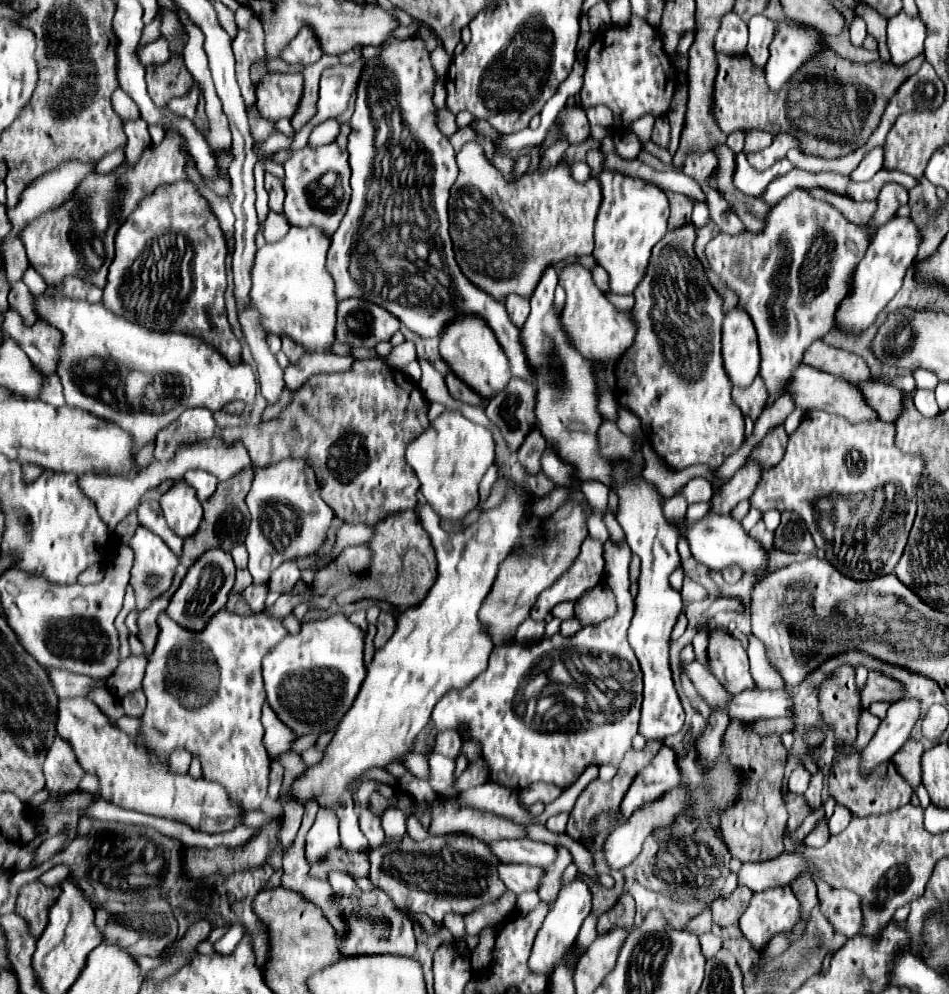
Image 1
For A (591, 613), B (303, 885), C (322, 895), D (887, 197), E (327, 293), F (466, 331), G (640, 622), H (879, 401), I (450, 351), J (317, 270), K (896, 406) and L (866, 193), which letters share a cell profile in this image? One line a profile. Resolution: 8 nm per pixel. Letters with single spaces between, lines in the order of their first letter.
A
B C
D
E J
F I
G
H K
L

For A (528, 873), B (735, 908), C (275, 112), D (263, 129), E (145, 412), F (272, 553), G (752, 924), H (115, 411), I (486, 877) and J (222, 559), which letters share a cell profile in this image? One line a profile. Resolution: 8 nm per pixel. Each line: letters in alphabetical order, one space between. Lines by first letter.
A
B
C
D
E H
F
G
I
J

